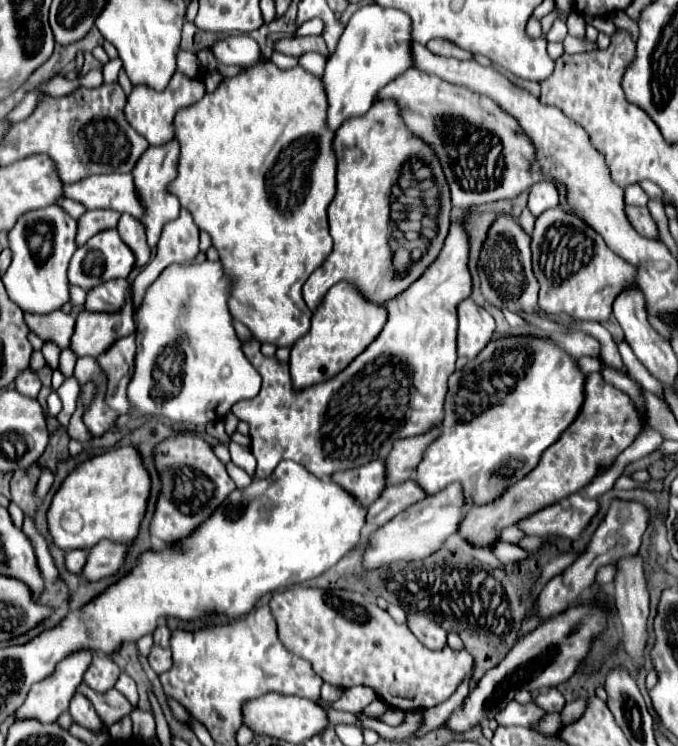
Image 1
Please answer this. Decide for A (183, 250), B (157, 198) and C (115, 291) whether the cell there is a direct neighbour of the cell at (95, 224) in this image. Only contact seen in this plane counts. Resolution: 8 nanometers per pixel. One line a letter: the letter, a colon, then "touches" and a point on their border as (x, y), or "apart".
A: apart
B: apart
C: apart

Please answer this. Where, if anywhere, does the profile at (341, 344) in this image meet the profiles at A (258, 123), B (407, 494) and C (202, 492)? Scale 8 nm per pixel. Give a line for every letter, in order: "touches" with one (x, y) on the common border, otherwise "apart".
A: touches (306, 332)
B: apart
C: apart

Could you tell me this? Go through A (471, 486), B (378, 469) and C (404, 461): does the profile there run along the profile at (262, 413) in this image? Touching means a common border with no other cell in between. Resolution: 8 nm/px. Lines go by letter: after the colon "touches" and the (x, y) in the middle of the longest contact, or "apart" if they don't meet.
A: touches (445, 396)
B: touches (358, 467)
C: touches (409, 436)

